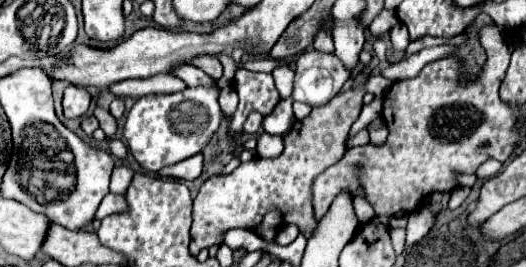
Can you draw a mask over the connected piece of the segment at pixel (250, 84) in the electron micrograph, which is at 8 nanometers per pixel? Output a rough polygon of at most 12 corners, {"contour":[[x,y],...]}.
{"contour":[[237,70],[239,106],[229,140],[251,112],[267,116],[279,102],[271,74]]}

